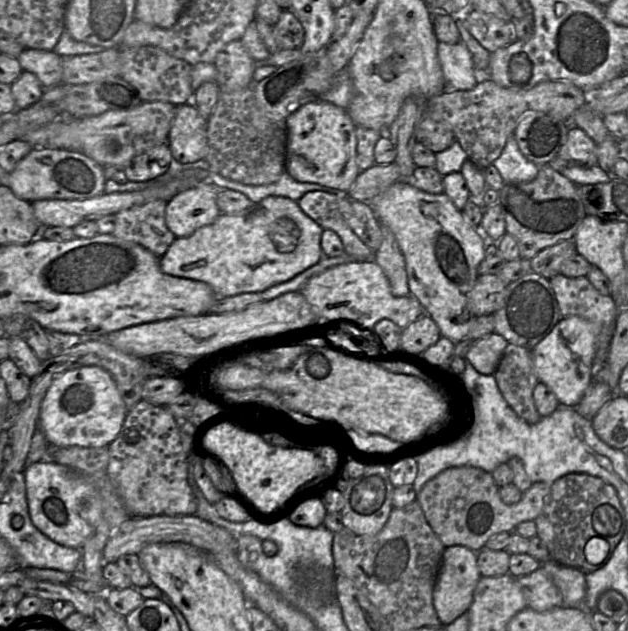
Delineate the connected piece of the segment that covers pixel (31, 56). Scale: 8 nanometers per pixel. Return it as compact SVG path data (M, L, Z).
M25 48L17 59L22 70L35 74L45 89L62 83L63 58L53 50Z

